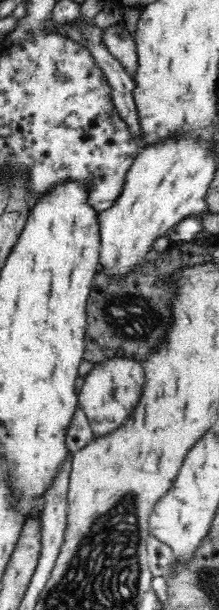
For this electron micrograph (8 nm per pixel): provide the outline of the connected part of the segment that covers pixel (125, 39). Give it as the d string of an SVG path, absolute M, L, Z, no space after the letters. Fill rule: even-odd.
M116 24L104 29L103 43L133 79L138 71L138 66L140 66L134 36L122 24Z

